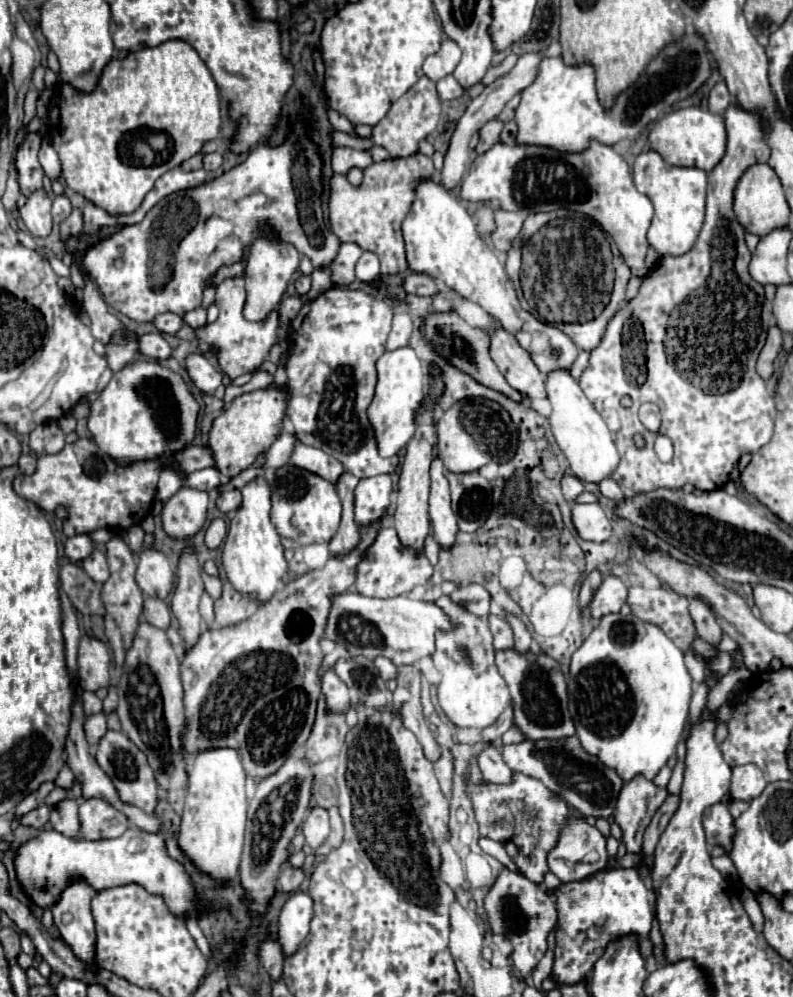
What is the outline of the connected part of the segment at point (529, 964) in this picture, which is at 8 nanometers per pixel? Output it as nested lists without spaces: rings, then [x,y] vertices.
[[[503,867],[497,881],[493,883],[493,887],[485,897],[485,913],[491,933],[503,935],[505,939],[511,941],[513,969],[521,975],[521,979],[527,979],[533,973],[539,959],[547,953],[547,935],[553,931],[557,923],[553,897],[547,893],[545,887],[535,885],[523,873]]]

